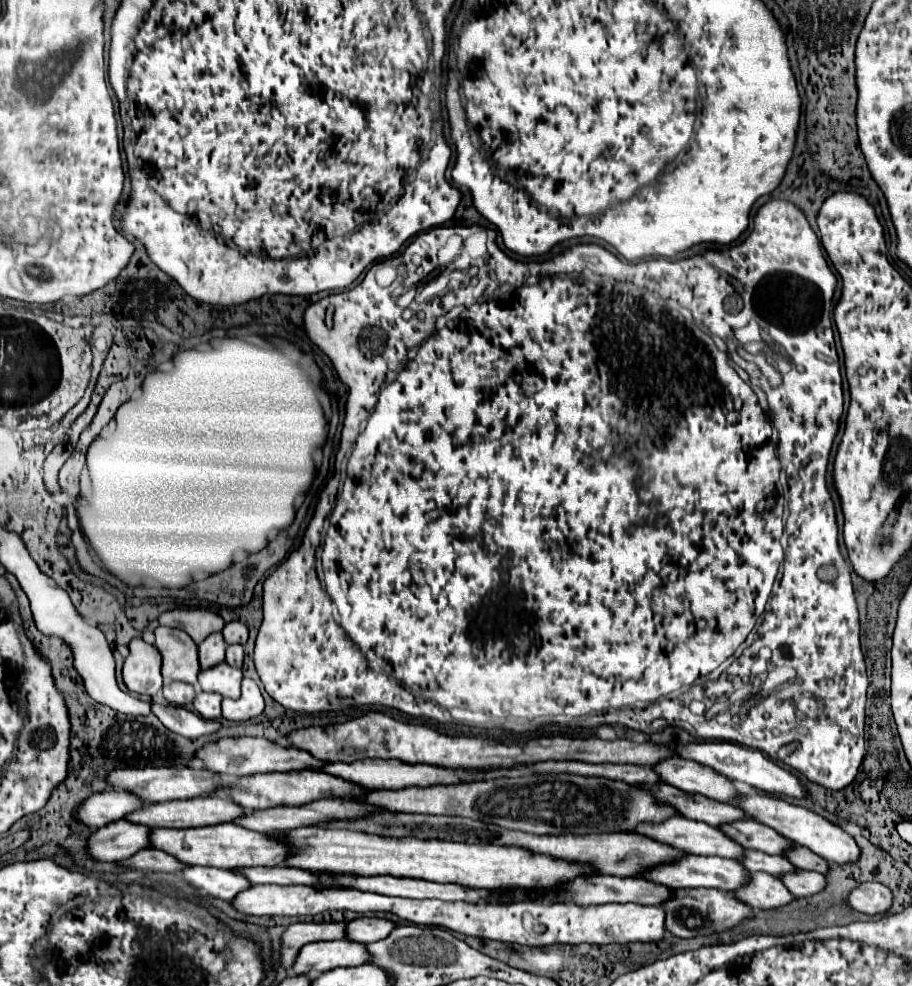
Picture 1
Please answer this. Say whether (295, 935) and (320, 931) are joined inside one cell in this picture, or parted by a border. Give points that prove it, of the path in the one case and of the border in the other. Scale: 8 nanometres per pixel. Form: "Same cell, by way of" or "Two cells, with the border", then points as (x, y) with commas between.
Same cell, by way of (308, 931)

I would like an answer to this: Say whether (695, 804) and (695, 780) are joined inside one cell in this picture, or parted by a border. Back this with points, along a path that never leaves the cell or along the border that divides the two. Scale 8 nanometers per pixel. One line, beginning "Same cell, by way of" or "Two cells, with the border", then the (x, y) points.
Two cells, with the border (662, 782), (673, 785), (673, 787), (685, 791), (685, 793), (706, 795), (711, 799), (717, 799), (717, 801), (725, 803), (737, 803)

